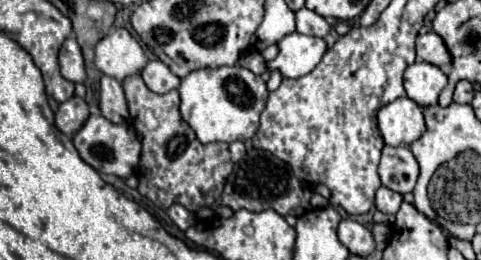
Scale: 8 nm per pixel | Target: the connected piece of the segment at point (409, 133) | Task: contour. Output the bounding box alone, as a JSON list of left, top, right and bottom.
[378,97,426,147]

